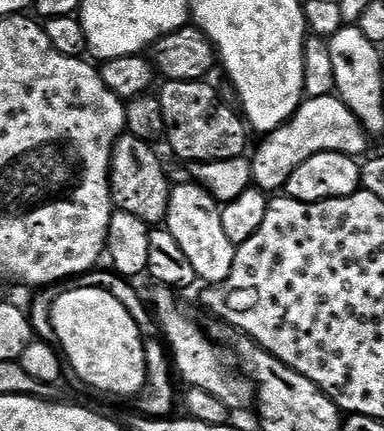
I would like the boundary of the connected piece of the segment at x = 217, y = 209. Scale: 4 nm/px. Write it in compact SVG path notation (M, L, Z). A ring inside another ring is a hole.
M181 181L170 190L169 215L164 226L179 241L184 255L191 260L198 280L202 284L212 285L227 281L231 277L231 265L235 265L237 247L227 238L223 230L222 204L218 203L200 183L196 181Z

